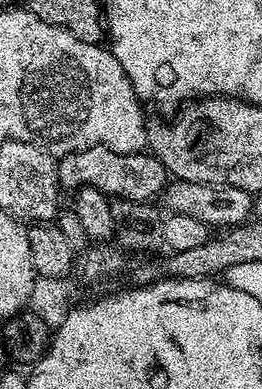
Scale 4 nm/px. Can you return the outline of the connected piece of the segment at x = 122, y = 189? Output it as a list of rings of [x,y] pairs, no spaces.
[[[95,146],[60,157],[57,160],[57,182],[62,189],[76,190],[95,186],[110,198],[140,198],[152,201],[164,193],[167,173],[157,157],[152,154],[119,154],[110,148]]]

